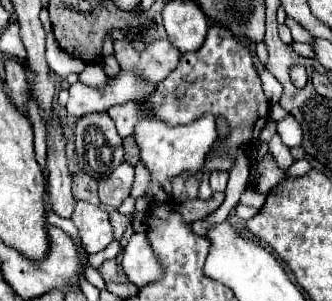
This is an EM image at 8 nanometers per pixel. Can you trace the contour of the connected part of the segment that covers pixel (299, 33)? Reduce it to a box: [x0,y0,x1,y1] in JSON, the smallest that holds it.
[285,18,313,44]

